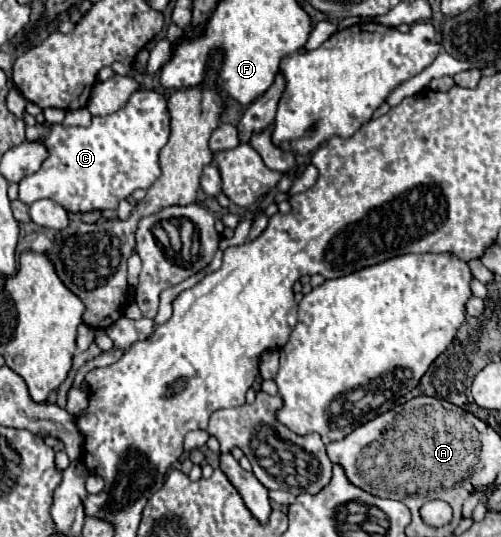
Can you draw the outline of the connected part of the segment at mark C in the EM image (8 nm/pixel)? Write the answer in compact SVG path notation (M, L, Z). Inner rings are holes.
M137 90L131 100L117 112L109 116L95 116L93 124L87 128L65 128L55 124L49 132L45 144L49 158L43 162L41 170L23 178L19 182L19 198L25 204L33 204L41 198L51 198L61 204L67 212L89 212L89 210L115 210L119 200L129 198L137 188L149 188L159 176L157 156L159 150L169 140L169 110L167 100L153 90Z

